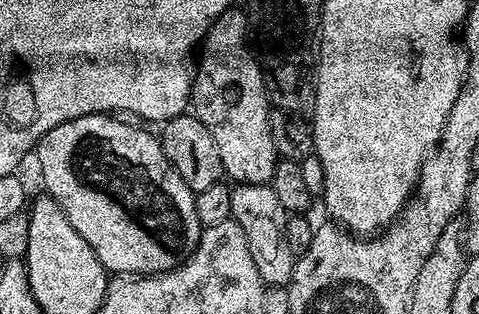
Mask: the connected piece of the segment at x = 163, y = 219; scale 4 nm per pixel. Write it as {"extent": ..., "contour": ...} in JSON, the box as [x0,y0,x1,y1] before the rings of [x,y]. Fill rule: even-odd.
{"extent":[34,113,201,275],"contour":[[[91,113],[78,119],[70,119],[58,127],[54,127],[41,139],[40,144],[34,150],[34,157],[40,160],[40,177],[44,180],[47,196],[53,197],[66,219],[70,219],[70,227],[90,243],[94,255],[104,264],[104,268],[112,275],[155,275],[158,273],[168,273],[172,269],[179,269],[188,257],[196,249],[196,244],[200,241],[201,225],[198,223],[198,211],[196,210],[196,194],[174,171],[172,164],[166,159],[166,155],[160,146],[160,138],[155,132],[147,133],[144,129],[139,129],[136,125],[127,125],[124,121],[119,121],[119,116],[106,113]]]}

